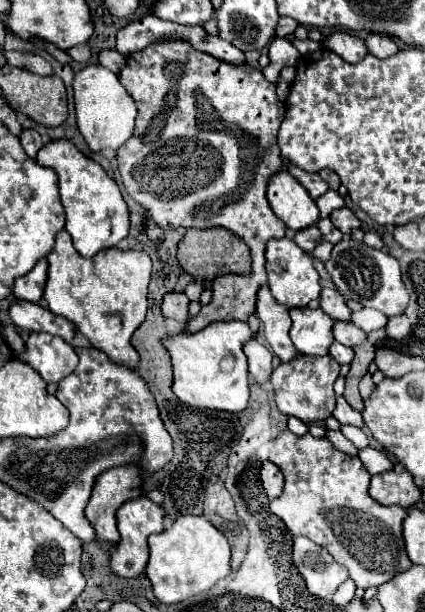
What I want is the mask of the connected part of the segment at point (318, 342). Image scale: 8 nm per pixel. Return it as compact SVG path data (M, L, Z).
M303 307L303 309L291 309L289 311L293 325L291 325L291 341L295 345L295 349L301 355L327 355L329 353L329 345L335 341L333 337L333 319L323 313L321 309L311 309L311 307Z

